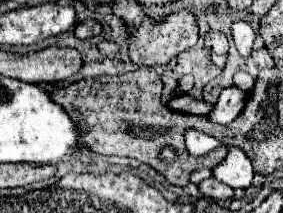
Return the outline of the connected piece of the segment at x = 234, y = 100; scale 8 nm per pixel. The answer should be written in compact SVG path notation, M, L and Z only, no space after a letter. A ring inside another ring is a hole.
M227 87L221 91L217 103L213 105L213 109L207 113L207 119L219 125L229 125L245 107L245 93L237 87Z

